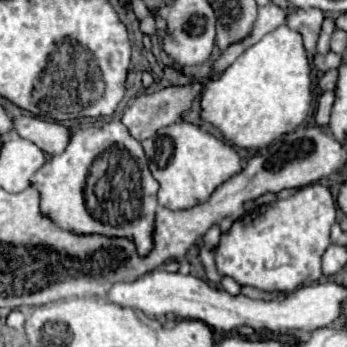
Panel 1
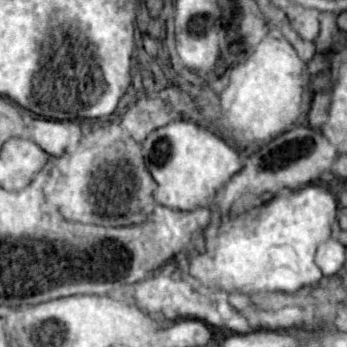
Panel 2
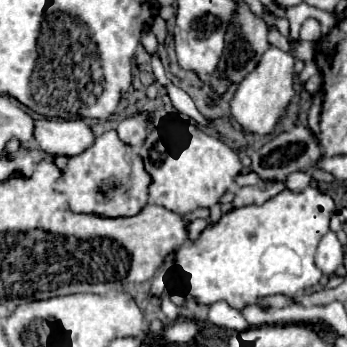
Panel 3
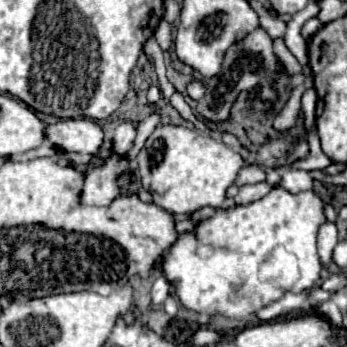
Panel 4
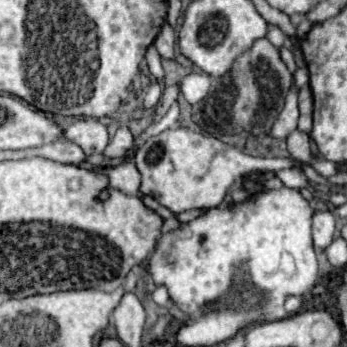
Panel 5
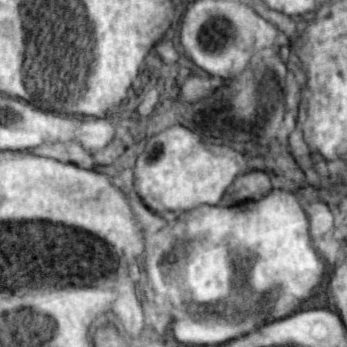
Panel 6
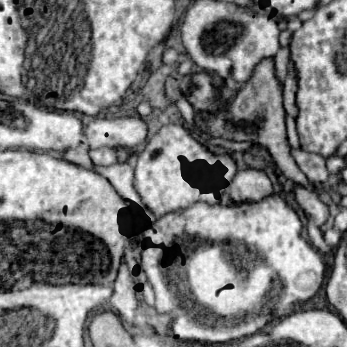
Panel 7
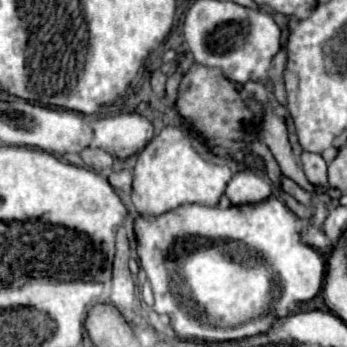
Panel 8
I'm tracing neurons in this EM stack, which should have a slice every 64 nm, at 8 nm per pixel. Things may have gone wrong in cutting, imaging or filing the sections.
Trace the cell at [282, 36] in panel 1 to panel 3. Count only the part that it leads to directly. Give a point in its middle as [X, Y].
[263, 98]

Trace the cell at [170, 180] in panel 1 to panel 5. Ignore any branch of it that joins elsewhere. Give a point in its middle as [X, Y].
[183, 171]

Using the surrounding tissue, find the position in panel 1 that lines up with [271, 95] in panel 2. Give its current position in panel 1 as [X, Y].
[271, 95]

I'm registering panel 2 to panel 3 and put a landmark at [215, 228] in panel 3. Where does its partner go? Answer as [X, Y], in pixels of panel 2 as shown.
[215, 228]

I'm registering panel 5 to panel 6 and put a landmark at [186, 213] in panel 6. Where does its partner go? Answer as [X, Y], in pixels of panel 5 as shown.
[186, 213]

